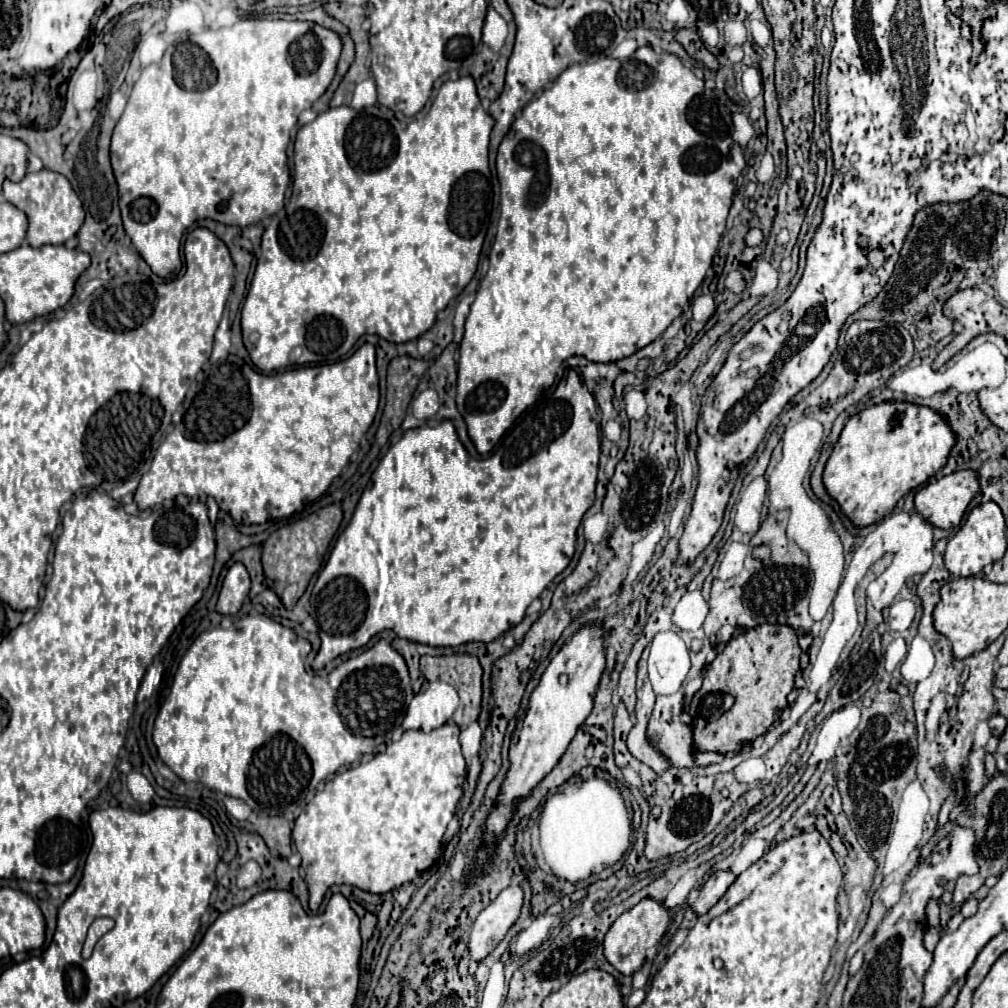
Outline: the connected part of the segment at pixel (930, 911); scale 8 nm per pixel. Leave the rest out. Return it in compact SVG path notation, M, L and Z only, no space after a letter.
M929 900L925 912L927 912L927 920L929 920L929 924L935 926L937 930L941 930L941 926L939 926L939 904L937 904L935 900Z

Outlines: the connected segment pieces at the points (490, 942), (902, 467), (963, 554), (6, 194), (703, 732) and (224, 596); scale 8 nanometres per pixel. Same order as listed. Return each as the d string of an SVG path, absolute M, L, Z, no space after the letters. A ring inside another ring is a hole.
M507 886L501 894L481 910L475 918L469 936L469 956L471 960L483 960L505 936L505 932L519 918L523 904L523 890L519 886Z
M883 402L871 408L865 408L857 416L851 416L845 424L833 452L823 470L823 484L831 498L837 500L843 514L853 522L853 526L863 528L879 522L885 514L889 514L899 498L903 498L913 488L925 484L939 468L945 466L949 450L953 448L953 432L945 426L945 418L933 414L933 410L925 406L915 406L909 402Z
M987 502L987 504L979 504L975 506L965 522L961 524L961 528L957 530L957 534L953 534L947 542L947 550L945 550L945 566L947 570L955 576L955 578L967 578L967 576L977 576L979 572L983 572L983 568L987 564L997 562L999 558L1003 558L1005 550L1007 550L1007 540L1005 540L1005 518L999 510L999 506L995 502Z
M39 170L39 172L29 172L21 182L11 182L5 180L3 184L3 198L23 210L29 220L27 228L27 242L31 246L45 246L45 244L65 244L65 240L73 238L77 230L81 228L85 220L85 210L71 188L69 180L63 174L57 174L53 170Z
M761 624L733 638L707 666L703 686L695 692L689 714L693 746L701 752L739 752L779 720L787 706L787 696L795 686L801 648L791 626ZM725 696L733 696L733 706L725 706Z
M235 562L223 580L219 600L215 606L217 612L219 614L237 614L245 596L249 594L249 586L251 586L251 580L249 580L247 568L241 562Z

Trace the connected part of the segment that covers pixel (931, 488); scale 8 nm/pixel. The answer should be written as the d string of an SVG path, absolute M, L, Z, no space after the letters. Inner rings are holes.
M959 470L927 482L915 494L915 510L937 528L955 528L961 524L963 514L977 492L977 474L973 470Z

